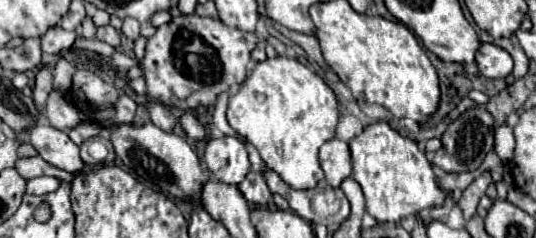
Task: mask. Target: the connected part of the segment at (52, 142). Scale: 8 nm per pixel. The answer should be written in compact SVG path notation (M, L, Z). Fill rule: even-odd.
M37 126L29 134L37 154L51 166L71 174L77 174L85 168L79 156L79 146L65 132L55 130L53 126Z

